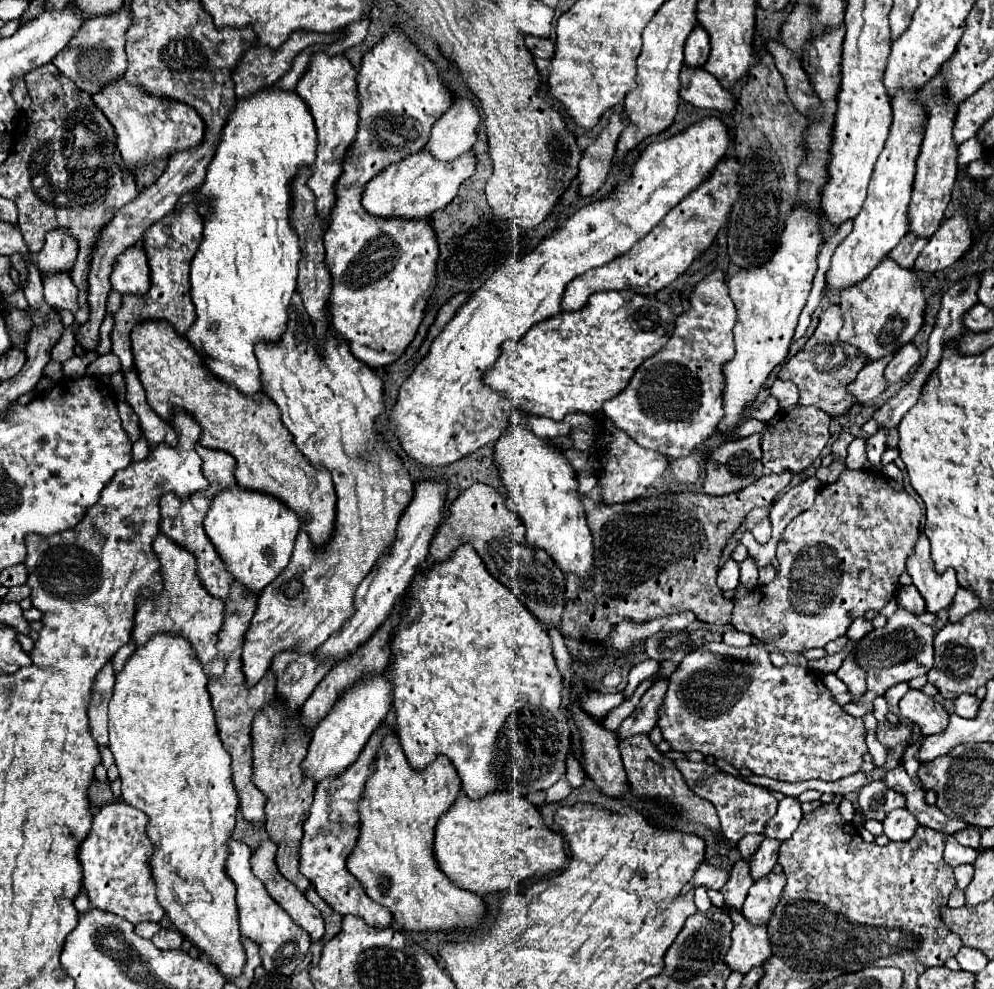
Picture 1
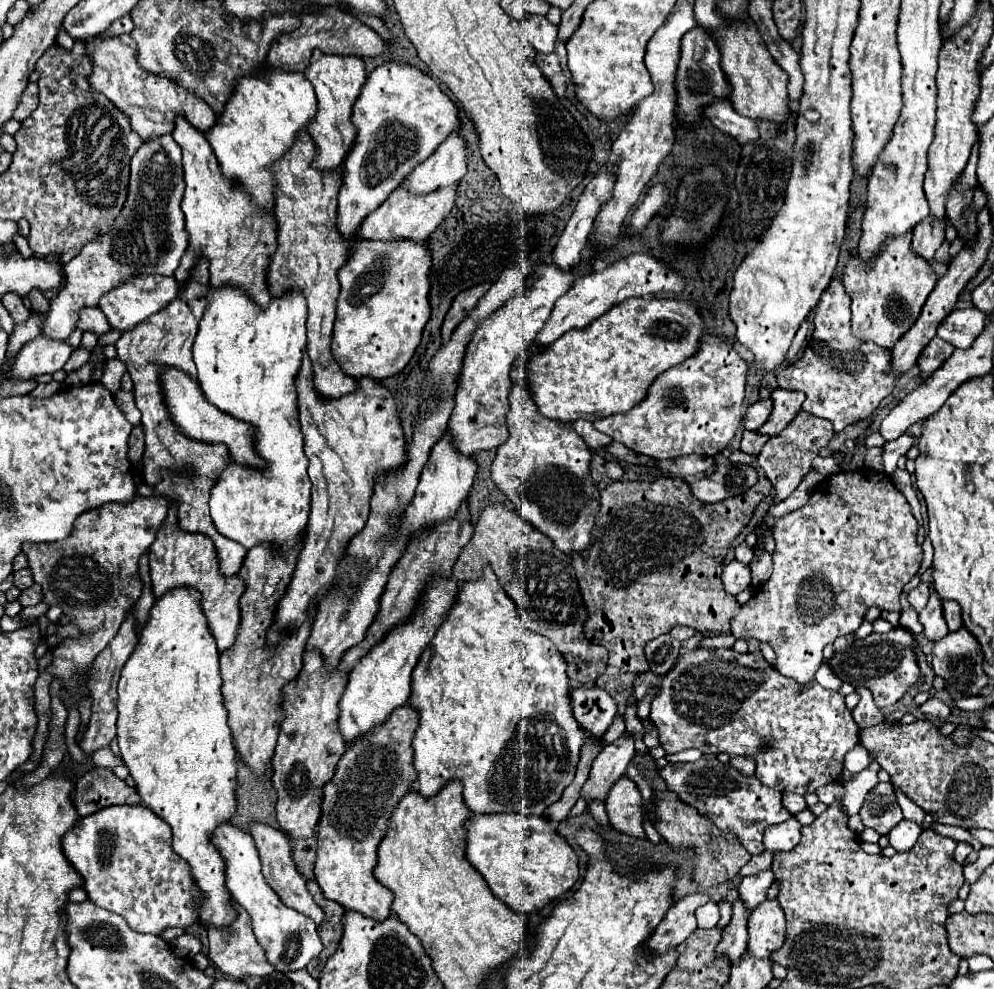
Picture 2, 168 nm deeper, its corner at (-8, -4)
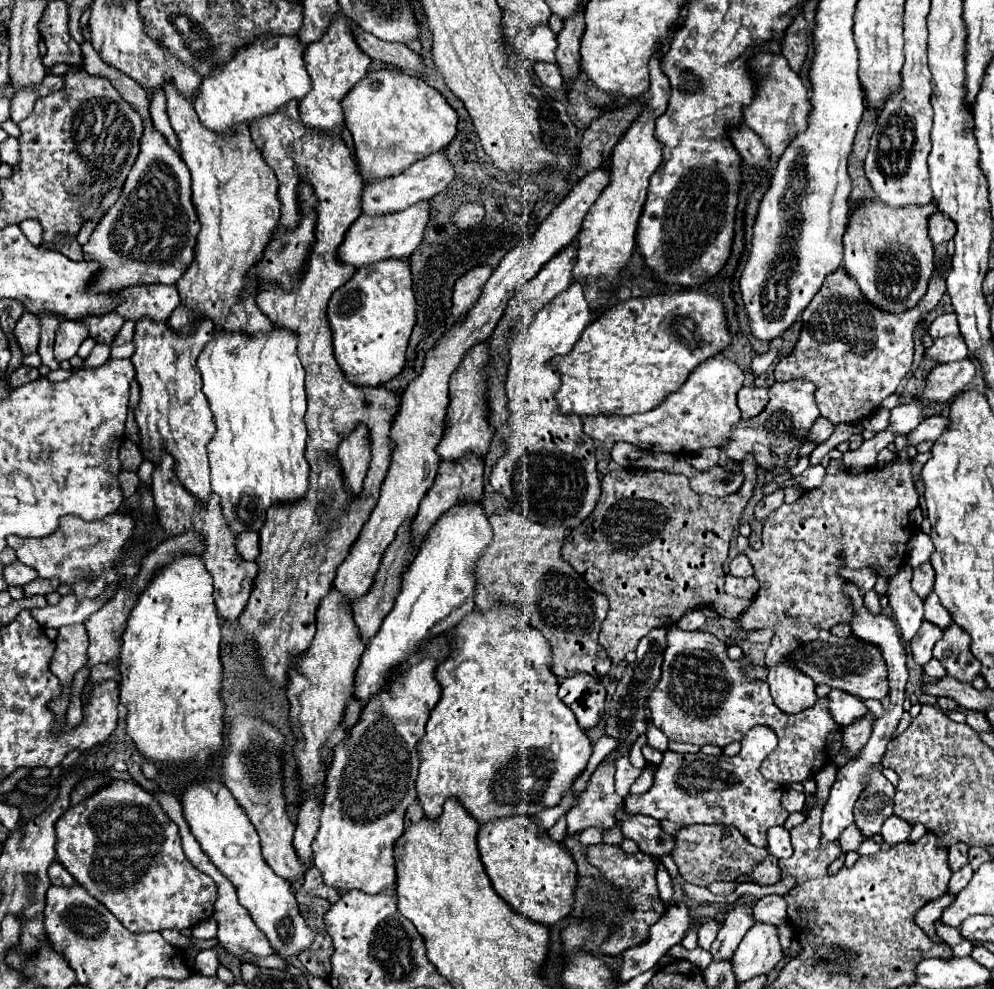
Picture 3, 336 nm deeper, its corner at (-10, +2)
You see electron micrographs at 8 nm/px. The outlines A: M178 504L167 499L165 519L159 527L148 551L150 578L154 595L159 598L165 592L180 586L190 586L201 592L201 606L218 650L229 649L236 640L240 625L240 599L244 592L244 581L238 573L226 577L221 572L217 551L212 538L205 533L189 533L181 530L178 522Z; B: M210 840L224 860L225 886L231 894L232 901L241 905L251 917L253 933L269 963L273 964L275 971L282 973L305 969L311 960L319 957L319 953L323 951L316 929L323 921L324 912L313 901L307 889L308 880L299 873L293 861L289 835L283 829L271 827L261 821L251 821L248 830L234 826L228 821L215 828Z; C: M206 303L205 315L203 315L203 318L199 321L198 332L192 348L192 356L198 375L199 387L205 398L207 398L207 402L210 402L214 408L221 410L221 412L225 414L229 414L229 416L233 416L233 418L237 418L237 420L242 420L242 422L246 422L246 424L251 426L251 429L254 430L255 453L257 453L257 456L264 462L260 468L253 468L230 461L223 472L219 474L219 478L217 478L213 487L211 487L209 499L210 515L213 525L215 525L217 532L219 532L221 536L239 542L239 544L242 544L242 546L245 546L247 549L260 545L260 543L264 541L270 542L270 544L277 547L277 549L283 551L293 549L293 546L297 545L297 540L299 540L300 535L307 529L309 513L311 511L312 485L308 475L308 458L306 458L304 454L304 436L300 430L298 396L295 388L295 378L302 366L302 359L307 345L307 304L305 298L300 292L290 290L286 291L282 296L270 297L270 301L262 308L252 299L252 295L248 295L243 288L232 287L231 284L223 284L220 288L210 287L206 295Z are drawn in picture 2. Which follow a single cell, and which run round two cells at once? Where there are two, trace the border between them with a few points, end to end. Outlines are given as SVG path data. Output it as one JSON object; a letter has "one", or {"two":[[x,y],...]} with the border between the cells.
{"A":"one","B":{"two":[[249,830],[261,864],[261,873],[266,883],[286,905],[304,913],[316,925]]},"C":"one"}

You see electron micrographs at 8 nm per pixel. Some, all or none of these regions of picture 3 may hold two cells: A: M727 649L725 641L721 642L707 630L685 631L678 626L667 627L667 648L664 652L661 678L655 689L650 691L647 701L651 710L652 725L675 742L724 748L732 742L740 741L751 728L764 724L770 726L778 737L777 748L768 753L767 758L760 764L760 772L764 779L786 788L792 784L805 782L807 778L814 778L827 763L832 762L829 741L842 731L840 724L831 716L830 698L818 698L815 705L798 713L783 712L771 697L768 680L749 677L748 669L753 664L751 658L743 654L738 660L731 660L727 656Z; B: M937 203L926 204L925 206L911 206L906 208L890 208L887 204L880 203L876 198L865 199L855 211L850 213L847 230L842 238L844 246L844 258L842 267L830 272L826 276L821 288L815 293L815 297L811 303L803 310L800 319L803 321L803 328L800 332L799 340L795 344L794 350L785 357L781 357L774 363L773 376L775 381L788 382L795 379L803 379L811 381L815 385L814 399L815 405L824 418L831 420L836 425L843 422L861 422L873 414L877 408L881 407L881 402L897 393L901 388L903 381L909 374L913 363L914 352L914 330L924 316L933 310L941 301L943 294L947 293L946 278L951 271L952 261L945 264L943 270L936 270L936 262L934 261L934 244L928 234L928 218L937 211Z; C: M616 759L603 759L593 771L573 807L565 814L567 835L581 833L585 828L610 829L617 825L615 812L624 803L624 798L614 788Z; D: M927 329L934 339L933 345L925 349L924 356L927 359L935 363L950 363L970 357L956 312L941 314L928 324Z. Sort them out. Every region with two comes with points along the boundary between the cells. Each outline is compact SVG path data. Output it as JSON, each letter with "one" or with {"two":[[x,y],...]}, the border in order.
{"A":"one","B":{"two":[[843,267],[870,303],[882,311],[893,313],[909,310],[918,302],[935,269]]},"C":"one","D":{"two":[[934,339],[947,335],[955,335],[961,339]]}}

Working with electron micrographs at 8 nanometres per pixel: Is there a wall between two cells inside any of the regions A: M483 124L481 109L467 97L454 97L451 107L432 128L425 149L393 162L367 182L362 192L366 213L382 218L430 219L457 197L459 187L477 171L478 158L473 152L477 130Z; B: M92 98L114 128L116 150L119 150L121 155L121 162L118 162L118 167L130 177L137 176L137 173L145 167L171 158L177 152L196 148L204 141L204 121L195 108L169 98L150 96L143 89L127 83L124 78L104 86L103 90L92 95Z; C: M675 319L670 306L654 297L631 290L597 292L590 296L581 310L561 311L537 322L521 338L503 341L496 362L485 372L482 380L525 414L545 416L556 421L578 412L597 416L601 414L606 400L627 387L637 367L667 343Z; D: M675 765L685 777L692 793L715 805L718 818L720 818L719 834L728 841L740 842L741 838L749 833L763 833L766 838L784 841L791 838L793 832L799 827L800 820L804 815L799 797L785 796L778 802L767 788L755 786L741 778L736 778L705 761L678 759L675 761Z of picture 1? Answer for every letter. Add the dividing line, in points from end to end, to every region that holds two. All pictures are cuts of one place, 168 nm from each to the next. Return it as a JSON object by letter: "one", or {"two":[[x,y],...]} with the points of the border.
{"A":{"two":[[425,149],[442,161],[451,160],[467,149],[471,150]]},"B":"one","C":"one","D":{"two":[[778,802],[776,811],[768,820],[762,832]]}}

